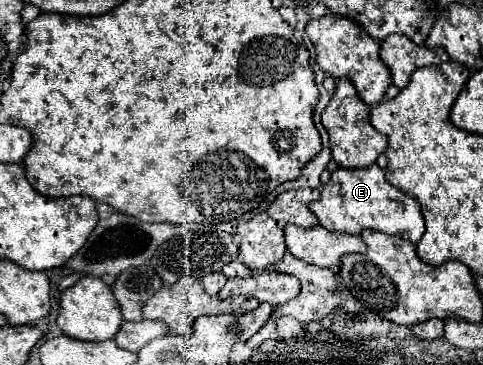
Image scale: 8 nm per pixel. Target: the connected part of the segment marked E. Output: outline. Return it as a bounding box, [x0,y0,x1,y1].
[308,164,426,244]

